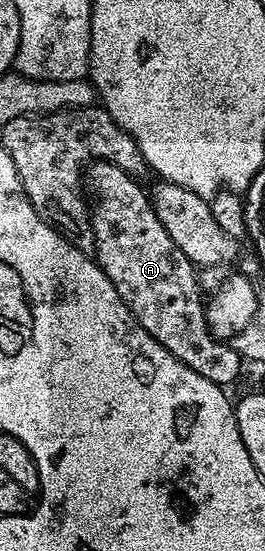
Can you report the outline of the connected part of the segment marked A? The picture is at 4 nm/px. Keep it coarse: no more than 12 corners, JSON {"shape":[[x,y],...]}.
{"shape":[[85,169],[92,255],[136,322],[229,386],[244,361],[209,332],[196,266],[147,189]]}

